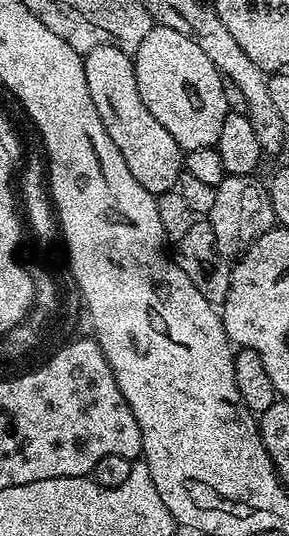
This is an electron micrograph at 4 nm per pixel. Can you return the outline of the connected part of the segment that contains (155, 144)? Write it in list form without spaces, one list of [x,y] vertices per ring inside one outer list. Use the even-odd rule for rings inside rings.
[[[112,45],[93,47],[83,57],[83,66],[93,107],[97,107],[97,115],[101,115],[105,131],[109,131],[109,139],[117,143],[117,151],[121,151],[121,159],[125,159],[133,179],[137,179],[137,183],[141,183],[141,187],[150,193],[172,192],[178,186],[180,173],[184,172],[185,153],[173,135],[169,135],[169,131],[165,131],[165,127],[161,127],[161,123],[149,115],[149,107],[145,107],[142,101],[141,91],[137,91],[132,54]]]

